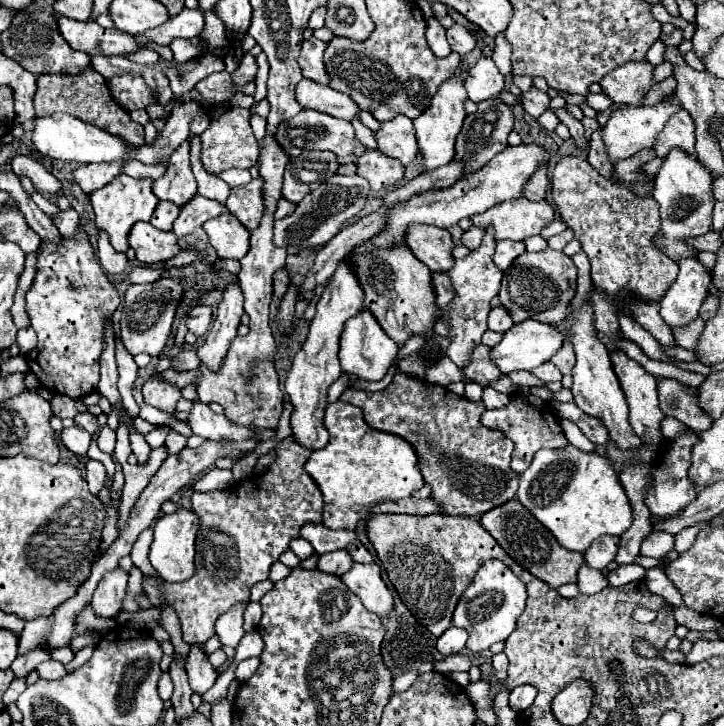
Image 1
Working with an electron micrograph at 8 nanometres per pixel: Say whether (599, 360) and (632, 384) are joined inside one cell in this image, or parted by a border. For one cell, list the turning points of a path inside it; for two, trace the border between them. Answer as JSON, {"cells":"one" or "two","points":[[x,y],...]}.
{"cells":"two","points":[[609,352],[613,370],[625,393],[629,409],[629,424],[642,437],[642,443]]}

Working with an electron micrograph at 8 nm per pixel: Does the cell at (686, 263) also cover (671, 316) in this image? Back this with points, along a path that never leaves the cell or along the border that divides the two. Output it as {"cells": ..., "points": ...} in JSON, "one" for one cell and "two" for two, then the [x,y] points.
{"cells":"one","points":[[673,296]]}

